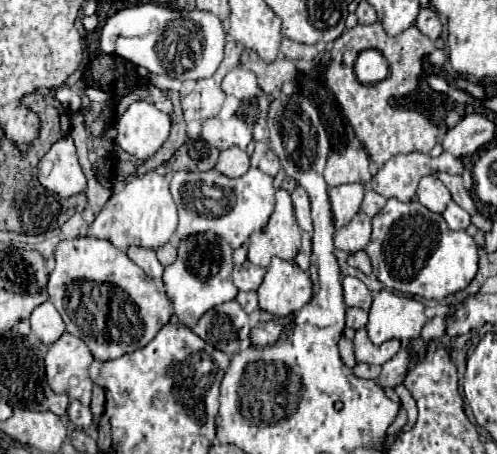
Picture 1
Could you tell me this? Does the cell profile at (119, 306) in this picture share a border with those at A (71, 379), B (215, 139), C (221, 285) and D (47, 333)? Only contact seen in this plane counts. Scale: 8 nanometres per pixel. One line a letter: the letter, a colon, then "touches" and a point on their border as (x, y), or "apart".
A: touches (83, 342)
B: apart
C: touches (168, 298)
D: touches (58, 313)

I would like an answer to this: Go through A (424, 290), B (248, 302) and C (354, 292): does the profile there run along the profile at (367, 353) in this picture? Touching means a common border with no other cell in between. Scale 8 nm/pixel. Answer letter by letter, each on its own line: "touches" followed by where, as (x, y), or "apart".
A: apart
B: apart
C: apart

